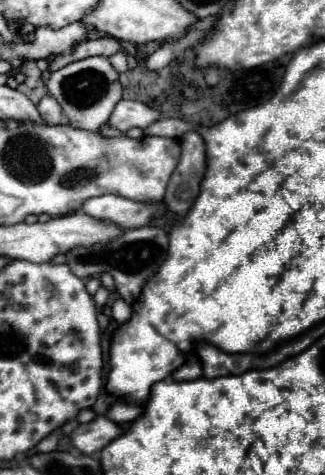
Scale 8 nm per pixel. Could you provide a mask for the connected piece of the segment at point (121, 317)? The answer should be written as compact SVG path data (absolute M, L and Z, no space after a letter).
M121 298L115 301L111 306L111 316L119 325L126 323L131 318L131 314L131 305L127 304Z

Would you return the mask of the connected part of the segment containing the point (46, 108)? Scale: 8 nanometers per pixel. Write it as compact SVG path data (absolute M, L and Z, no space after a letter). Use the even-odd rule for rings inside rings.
M46 96L46 98L42 98L40 102L38 102L38 112L40 112L40 116L44 118L44 122L46 124L50 124L50 126L56 126L56 124L60 124L62 122L62 110L60 110L60 104L56 102L56 98L52 98L52 96Z

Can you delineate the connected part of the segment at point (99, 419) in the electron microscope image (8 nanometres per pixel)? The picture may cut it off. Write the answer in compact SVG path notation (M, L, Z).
M96 416L88 424L78 424L78 428L70 434L70 446L78 448L82 454L100 452L112 438L120 436L122 428L108 420L106 416Z

